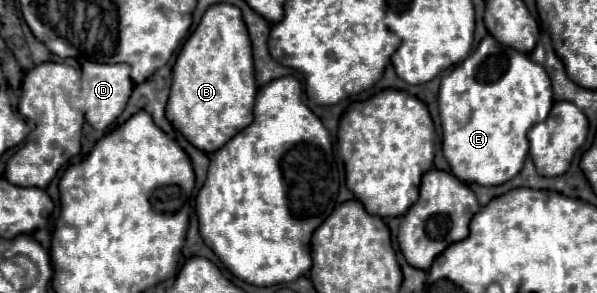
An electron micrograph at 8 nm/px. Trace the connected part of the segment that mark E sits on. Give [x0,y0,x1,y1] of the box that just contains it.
[441,34,553,186]

